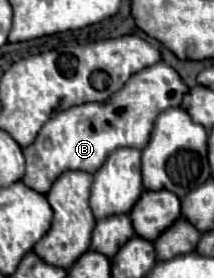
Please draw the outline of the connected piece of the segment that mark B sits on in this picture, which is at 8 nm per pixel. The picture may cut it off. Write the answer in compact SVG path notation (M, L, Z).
M160 60L154 66L140 70L140 74L134 74L106 104L86 102L58 112L42 126L36 140L24 148L26 174L22 182L40 194L46 194L54 180L66 170L84 170L94 174L112 150L122 146L142 150L150 140L158 114L166 108L180 106L186 92L188 86L182 82L178 72Z

